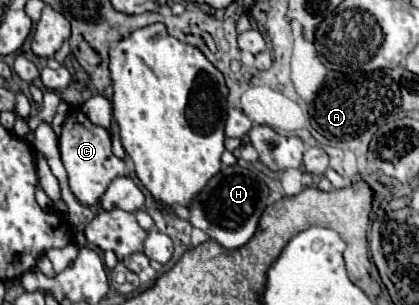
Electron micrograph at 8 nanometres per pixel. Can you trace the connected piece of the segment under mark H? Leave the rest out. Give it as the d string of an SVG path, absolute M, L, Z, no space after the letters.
M239 164L227 166L221 172L217 172L207 182L205 190L201 190L191 200L191 204L187 208L189 222L191 222L191 226L209 234L209 238L219 242L223 248L237 250L237 248L245 246L245 242L249 242L249 238L253 238L253 234L257 230L257 218L261 216L261 210L265 210L265 206L267 206L267 196L269 196L269 188L257 174L253 174L251 170L247 170Z

